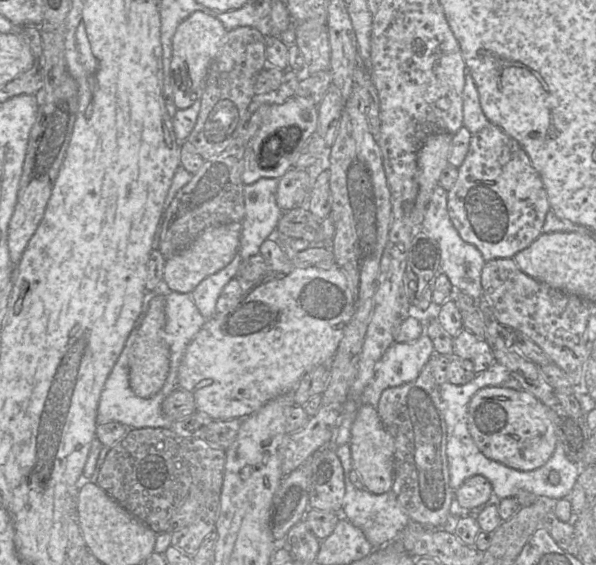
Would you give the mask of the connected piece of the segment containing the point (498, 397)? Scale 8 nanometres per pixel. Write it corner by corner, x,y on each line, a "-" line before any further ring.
481,388
468,405
468,428
482,454
520,471
542,467
553,455
557,443
550,412
534,395
525,390

